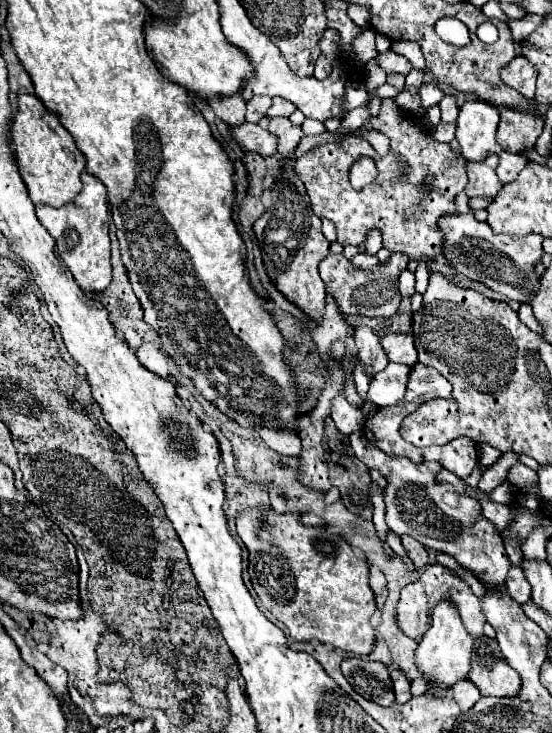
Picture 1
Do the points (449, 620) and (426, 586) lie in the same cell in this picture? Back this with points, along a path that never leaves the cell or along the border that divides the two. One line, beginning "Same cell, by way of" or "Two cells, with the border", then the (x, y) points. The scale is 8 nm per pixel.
Two cells, with the border (418, 641), (430, 628), (435, 606), (445, 598), (450, 598), (453, 601), (454, 607), (459, 609), (463, 624), (465, 624), (470, 637), (474, 639)

